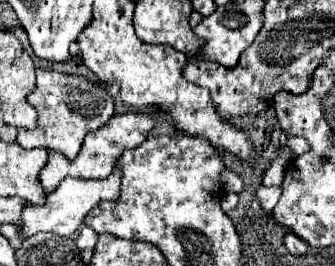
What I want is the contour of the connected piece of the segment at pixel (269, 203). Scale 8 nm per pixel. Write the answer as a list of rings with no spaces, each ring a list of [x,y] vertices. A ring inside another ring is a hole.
[[[258,187],[256,189],[256,195],[260,199],[260,205],[266,209],[266,211],[272,211],[280,199],[280,187]]]

